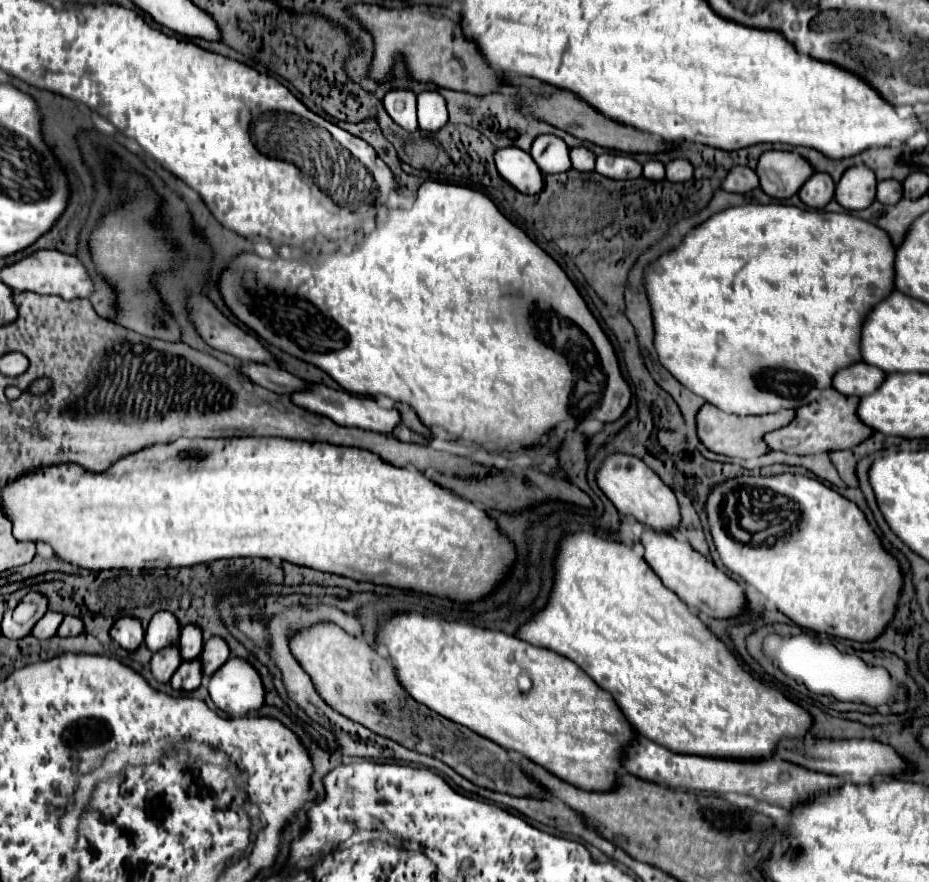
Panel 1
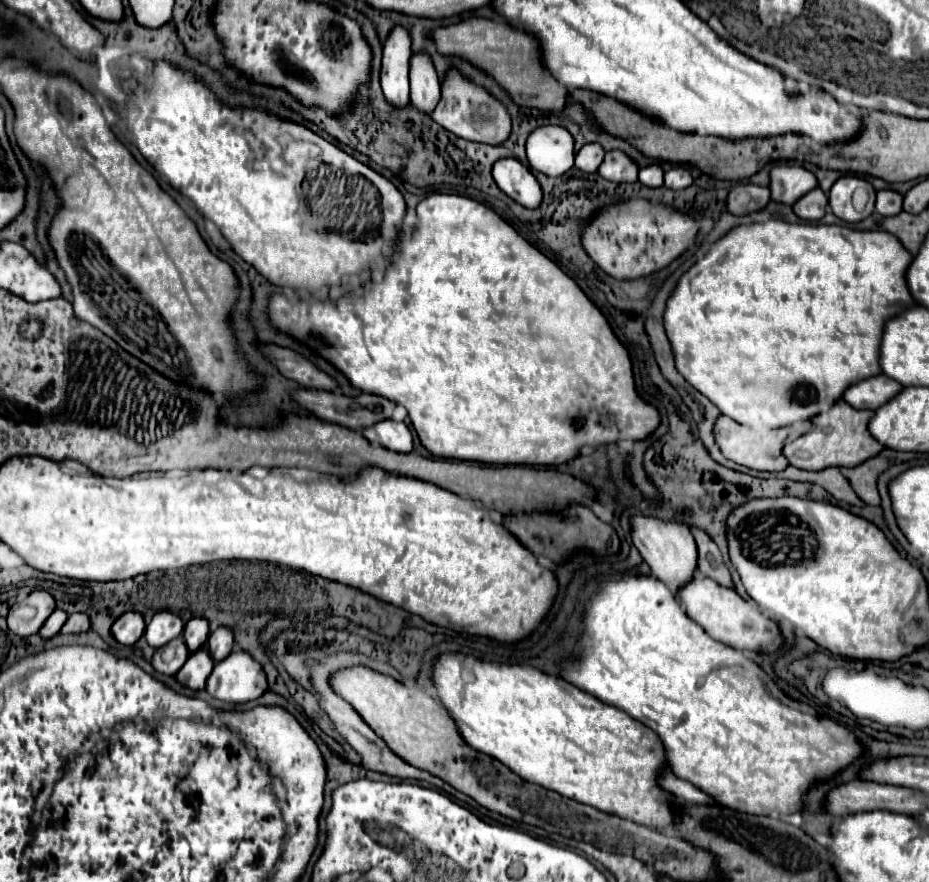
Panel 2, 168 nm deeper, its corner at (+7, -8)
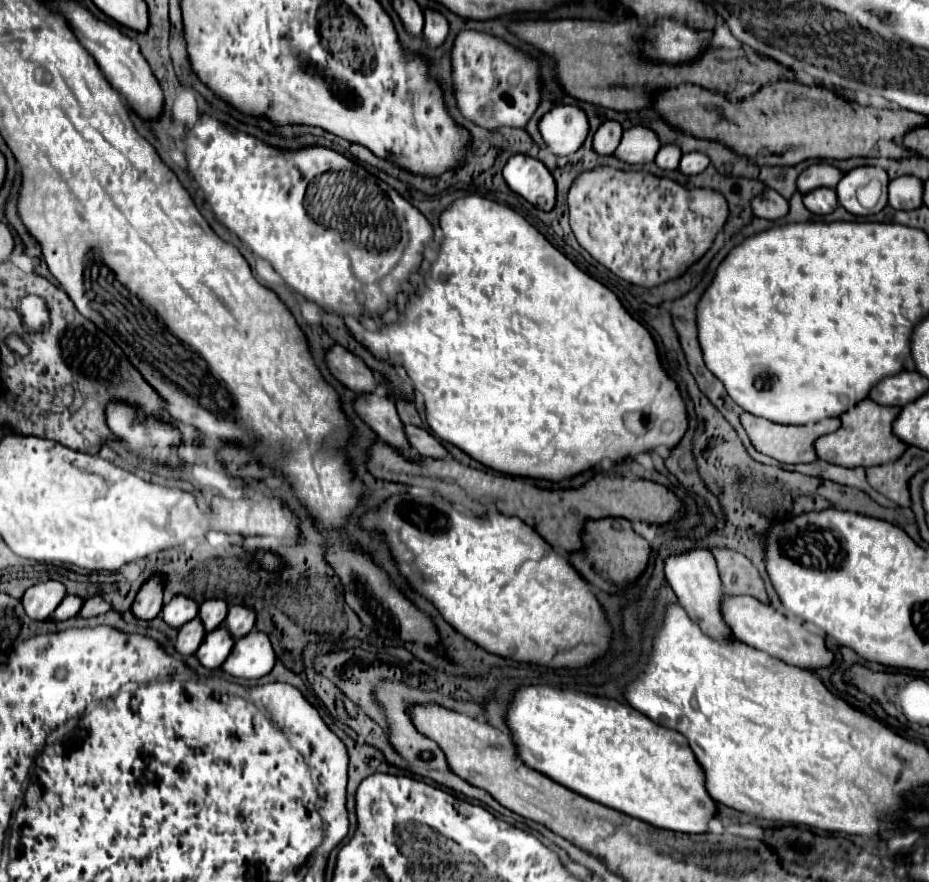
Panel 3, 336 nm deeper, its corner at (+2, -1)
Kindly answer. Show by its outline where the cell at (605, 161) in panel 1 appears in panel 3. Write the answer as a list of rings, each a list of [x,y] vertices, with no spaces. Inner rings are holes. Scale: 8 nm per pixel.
[[[636,125],[624,131],[622,141],[616,149],[616,157],[630,165],[644,165],[654,161],[658,149],[660,149],[658,135],[648,127]]]

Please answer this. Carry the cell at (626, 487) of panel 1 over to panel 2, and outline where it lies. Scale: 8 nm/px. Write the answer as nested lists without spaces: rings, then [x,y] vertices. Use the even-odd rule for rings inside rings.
[[[635,514],[629,518],[631,540],[639,550],[641,558],[651,566],[655,576],[665,582],[673,592],[685,584],[687,578],[693,578],[693,570],[697,566],[697,546],[689,532],[689,526],[683,522],[669,522],[657,516]]]

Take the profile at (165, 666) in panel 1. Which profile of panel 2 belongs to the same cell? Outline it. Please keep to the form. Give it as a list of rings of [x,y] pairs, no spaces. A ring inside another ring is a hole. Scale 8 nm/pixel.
[[[177,636],[177,640],[171,640],[169,644],[157,648],[151,664],[155,672],[165,676],[175,676],[187,658],[189,658],[189,652],[185,648],[185,642],[181,636]]]

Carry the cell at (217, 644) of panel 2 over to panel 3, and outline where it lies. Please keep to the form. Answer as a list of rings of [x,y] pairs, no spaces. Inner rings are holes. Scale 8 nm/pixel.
[[[234,605],[228,611],[228,617],[224,621],[226,629],[232,633],[234,639],[240,639],[246,633],[250,633],[254,623],[256,623],[256,611],[252,607],[244,607],[244,605]]]

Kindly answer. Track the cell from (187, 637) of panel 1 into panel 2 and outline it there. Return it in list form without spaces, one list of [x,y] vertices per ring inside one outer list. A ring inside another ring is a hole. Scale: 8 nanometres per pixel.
[[[191,618],[187,624],[185,624],[185,630],[183,630],[183,640],[187,644],[187,650],[193,654],[197,652],[205,640],[209,636],[209,622],[205,618]]]

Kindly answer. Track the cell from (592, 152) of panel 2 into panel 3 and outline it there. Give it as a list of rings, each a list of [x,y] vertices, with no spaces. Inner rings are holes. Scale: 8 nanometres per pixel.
[[[606,121],[598,127],[594,135],[594,151],[602,155],[612,155],[620,143],[622,125],[618,121]]]

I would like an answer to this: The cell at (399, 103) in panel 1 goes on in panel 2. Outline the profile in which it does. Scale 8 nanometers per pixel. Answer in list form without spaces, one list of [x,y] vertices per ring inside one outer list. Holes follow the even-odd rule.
[[[393,28],[381,58],[381,88],[393,108],[405,108],[409,104],[409,60],[409,32],[405,28]]]

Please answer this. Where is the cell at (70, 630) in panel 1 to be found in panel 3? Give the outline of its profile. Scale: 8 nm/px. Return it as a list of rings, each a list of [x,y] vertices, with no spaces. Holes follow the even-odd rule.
[[[90,597],[90,599],[86,599],[84,607],[80,609],[80,617],[96,617],[96,615],[108,613],[110,607],[112,605],[104,597]]]

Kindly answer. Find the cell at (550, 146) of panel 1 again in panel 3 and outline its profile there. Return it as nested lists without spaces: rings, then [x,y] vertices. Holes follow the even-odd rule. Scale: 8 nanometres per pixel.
[[[558,105],[540,121],[540,133],[556,155],[570,155],[578,151],[588,135],[588,129],[588,117],[576,105]]]

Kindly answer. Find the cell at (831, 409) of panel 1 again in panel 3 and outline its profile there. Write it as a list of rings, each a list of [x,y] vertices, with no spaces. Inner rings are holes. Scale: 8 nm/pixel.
[[[872,399],[860,401],[854,409],[840,415],[842,427],[836,433],[830,433],[816,441],[818,457],[842,467],[874,467],[900,459],[902,453],[908,449],[908,445],[892,433],[894,417],[898,417],[900,411],[900,407],[884,407],[874,403]]]

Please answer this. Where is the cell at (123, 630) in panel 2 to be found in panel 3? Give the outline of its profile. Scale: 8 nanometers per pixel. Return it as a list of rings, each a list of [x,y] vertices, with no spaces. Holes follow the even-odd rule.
[[[158,573],[140,587],[132,605],[132,611],[138,619],[154,619],[160,615],[164,587],[166,587],[166,579],[162,579],[162,575]]]

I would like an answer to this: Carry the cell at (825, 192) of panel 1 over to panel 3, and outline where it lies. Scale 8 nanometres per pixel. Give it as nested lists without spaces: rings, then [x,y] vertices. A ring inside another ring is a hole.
[[[818,187],[818,189],[804,195],[804,205],[816,215],[828,215],[828,213],[832,213],[836,209],[838,197],[836,197],[834,189]]]

